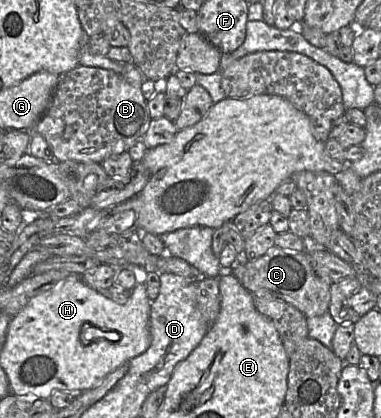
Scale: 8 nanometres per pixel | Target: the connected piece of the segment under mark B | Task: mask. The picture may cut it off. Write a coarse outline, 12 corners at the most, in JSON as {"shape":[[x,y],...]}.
{"shape":[[79,65],[31,130],[57,162],[102,163],[142,140],[139,85]]}

